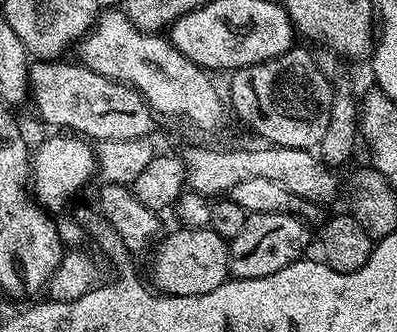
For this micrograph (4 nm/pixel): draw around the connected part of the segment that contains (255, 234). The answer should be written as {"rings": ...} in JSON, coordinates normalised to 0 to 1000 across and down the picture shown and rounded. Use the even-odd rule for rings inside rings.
{"rings":[[[665,639],[662,645],[622,645],[615,690],[579,735],[579,819],[592,837],[652,837],[685,831],[705,819],[705,807],[725,807],[725,795],[753,786],[761,765],[786,741],[786,693],[763,660],[746,645],[705,639]]]}

